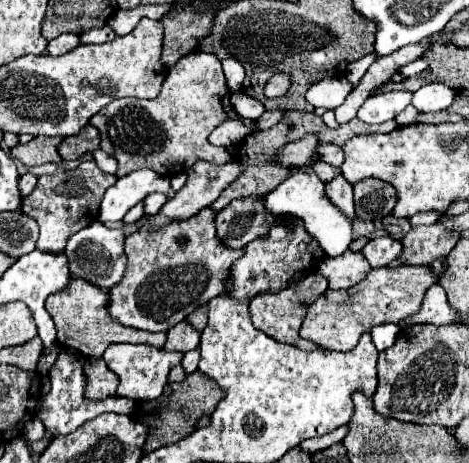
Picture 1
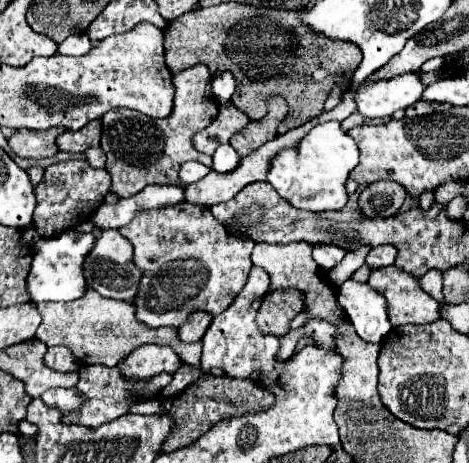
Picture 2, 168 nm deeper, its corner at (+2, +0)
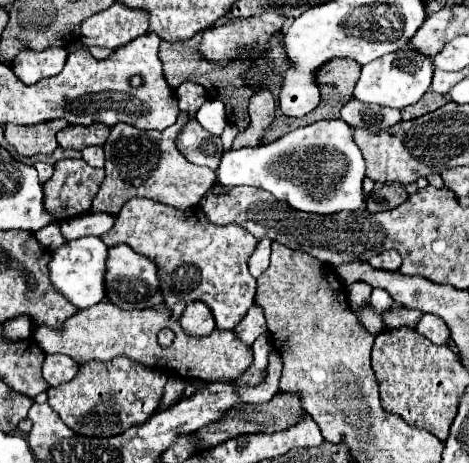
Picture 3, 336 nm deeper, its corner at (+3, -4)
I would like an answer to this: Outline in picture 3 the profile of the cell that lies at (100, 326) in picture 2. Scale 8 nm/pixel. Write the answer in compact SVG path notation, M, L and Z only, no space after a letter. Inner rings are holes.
M103 299L99 305L93 305L89 309L81 309L75 315L71 315L59 329L51 329L47 325L39 325L35 329L33 339L43 347L45 353L63 353L75 359L79 365L87 361L111 361L113 357L129 357L133 361L139 361L149 367L157 367L169 373L177 373L179 377L191 381L191 379L203 379L203 381L229 381L237 379L253 361L253 351L231 333L231 331L219 331L215 329L207 337L189 337L177 321L169 321L169 309L165 305L157 309L135 309L125 311ZM169 327L175 333L175 341L171 347L163 349L157 343L157 333Z

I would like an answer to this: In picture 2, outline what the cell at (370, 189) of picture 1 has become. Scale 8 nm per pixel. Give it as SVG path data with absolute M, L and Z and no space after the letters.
M394 181L370 183L360 193L360 211L366 217L390 217L396 215L406 199L406 189Z

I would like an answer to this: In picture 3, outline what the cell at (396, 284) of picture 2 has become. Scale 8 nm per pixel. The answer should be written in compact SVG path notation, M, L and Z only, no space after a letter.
M423 313L417 321L417 327L415 327L417 333L421 333L423 337L427 337L429 341L433 343L449 343L449 329L447 325L443 325L443 321L439 321L439 317L431 315L431 313Z

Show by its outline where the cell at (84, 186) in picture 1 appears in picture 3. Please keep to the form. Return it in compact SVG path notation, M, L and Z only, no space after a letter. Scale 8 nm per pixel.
M61 159L61 161L57 161L53 177L43 185L43 193L45 193L43 205L45 205L47 213L57 217L59 221L89 213L103 177L105 177L105 169L89 167L89 165L85 165L83 159Z

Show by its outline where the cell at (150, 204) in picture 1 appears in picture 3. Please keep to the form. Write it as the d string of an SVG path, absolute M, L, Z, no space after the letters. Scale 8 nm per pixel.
M87 213L87 215L79 215L75 219L63 221L61 233L67 241L79 239L85 235L103 237L113 227L113 223L115 223L115 215L111 215L111 213Z

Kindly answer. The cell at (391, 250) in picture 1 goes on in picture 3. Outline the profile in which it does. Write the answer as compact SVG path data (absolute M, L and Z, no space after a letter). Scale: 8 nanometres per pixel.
M381 251L379 255L373 255L369 259L369 265L375 269L385 269L385 271L397 271L401 265L401 257L397 251Z

